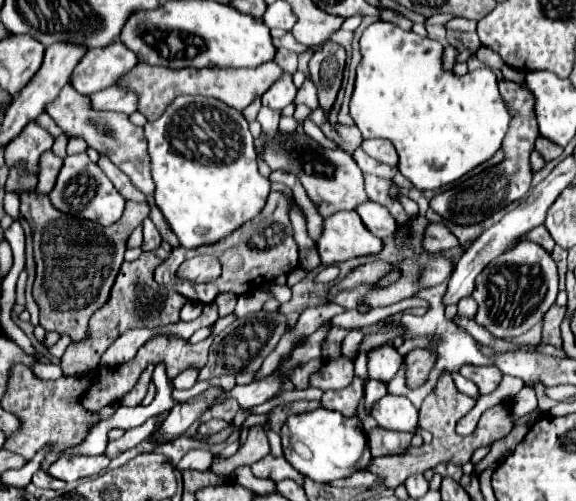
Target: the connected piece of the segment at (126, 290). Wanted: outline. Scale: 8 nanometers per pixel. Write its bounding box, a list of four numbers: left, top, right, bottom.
[62,252,186,376]

